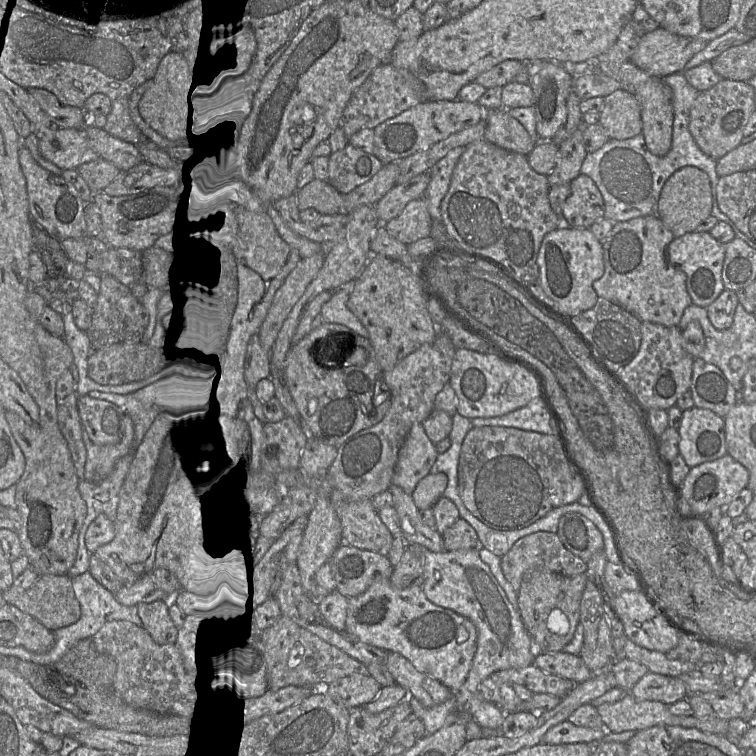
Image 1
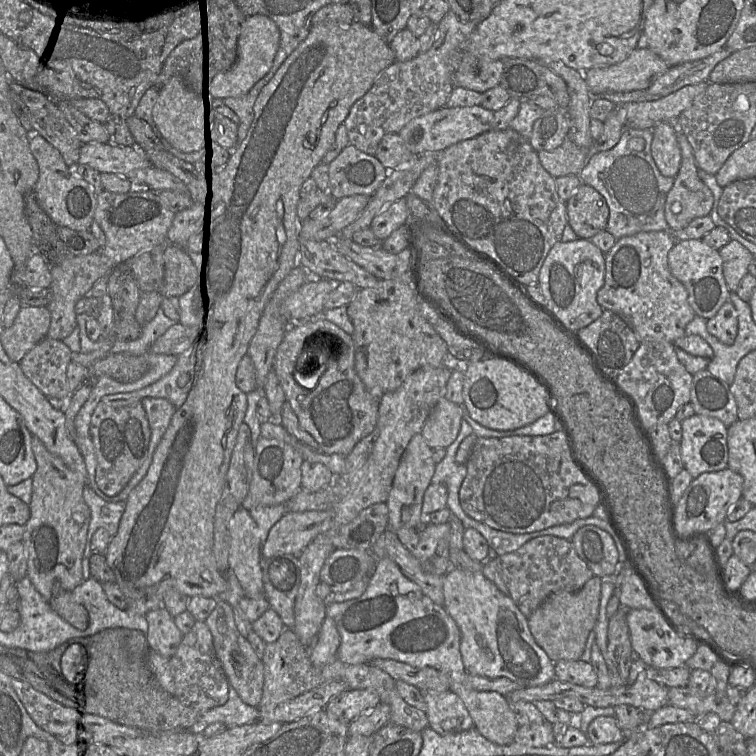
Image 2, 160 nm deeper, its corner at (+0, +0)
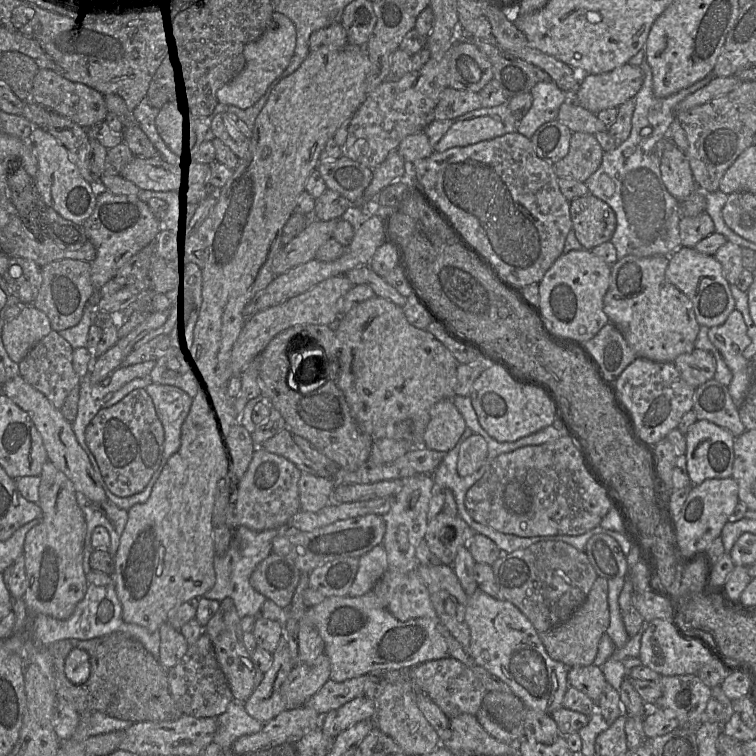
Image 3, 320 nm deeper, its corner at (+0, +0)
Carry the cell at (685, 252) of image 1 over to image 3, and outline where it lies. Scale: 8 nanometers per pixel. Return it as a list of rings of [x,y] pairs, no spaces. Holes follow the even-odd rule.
[[[679,247],[670,255],[666,278],[691,300],[699,325],[708,328],[719,326],[735,309],[735,300],[723,275],[722,265],[714,256],[702,254],[694,247]]]

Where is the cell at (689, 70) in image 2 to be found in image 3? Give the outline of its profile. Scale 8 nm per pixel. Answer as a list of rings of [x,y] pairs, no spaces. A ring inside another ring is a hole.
[[[646,56],[644,57],[640,67],[643,71],[644,79],[639,92],[634,97],[635,110],[632,116],[631,133],[628,139],[620,145],[621,149],[624,149],[624,151],[629,147],[635,147],[636,151],[636,146],[639,145],[641,146],[643,152],[646,152],[654,145],[658,139],[661,139],[663,136],[667,137],[669,135],[669,126],[675,120],[676,105],[688,95],[709,84],[710,81],[715,77],[713,73],[710,73],[703,79],[697,81],[688,88],[680,90],[676,94],[666,98],[657,98],[653,93],[652,70],[646,60]]]

